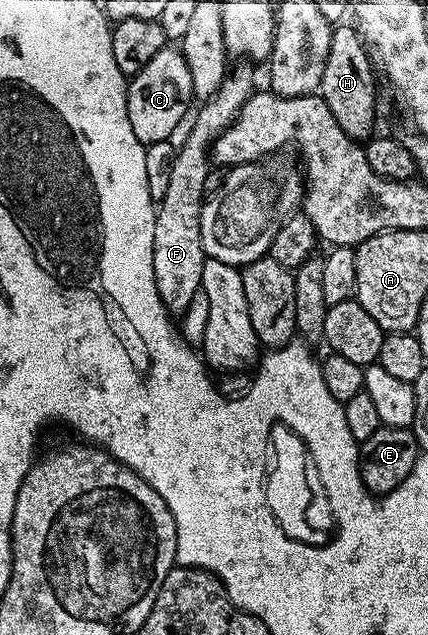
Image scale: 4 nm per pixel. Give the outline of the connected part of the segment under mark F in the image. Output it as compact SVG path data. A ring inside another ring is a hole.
M241 66L245 67L239 67L236 71L235 68L228 70L225 81L221 81L221 89L217 89L215 96L200 106L203 108L196 113L191 132L184 137L171 163L163 200L157 203L153 225L153 277L165 309L175 317L189 310L195 295L197 299L201 291L201 269L205 258L201 245L201 213L211 146L215 144L215 138L234 121L257 87L255 75L249 69L251 67Z

